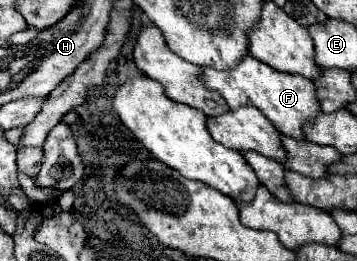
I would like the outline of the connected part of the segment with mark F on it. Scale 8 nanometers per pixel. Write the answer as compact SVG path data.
M242 56L242 60L236 64L236 68L230 68L230 70L216 70L216 68L206 66L200 72L200 82L208 90L218 92L230 108L238 108L240 104L256 106L274 124L274 128L278 132L284 132L286 136L292 136L296 140L304 138L302 124L310 116L314 118L320 112L320 106L316 104L318 100L314 94L312 80L308 80L300 74L278 72L252 56Z

